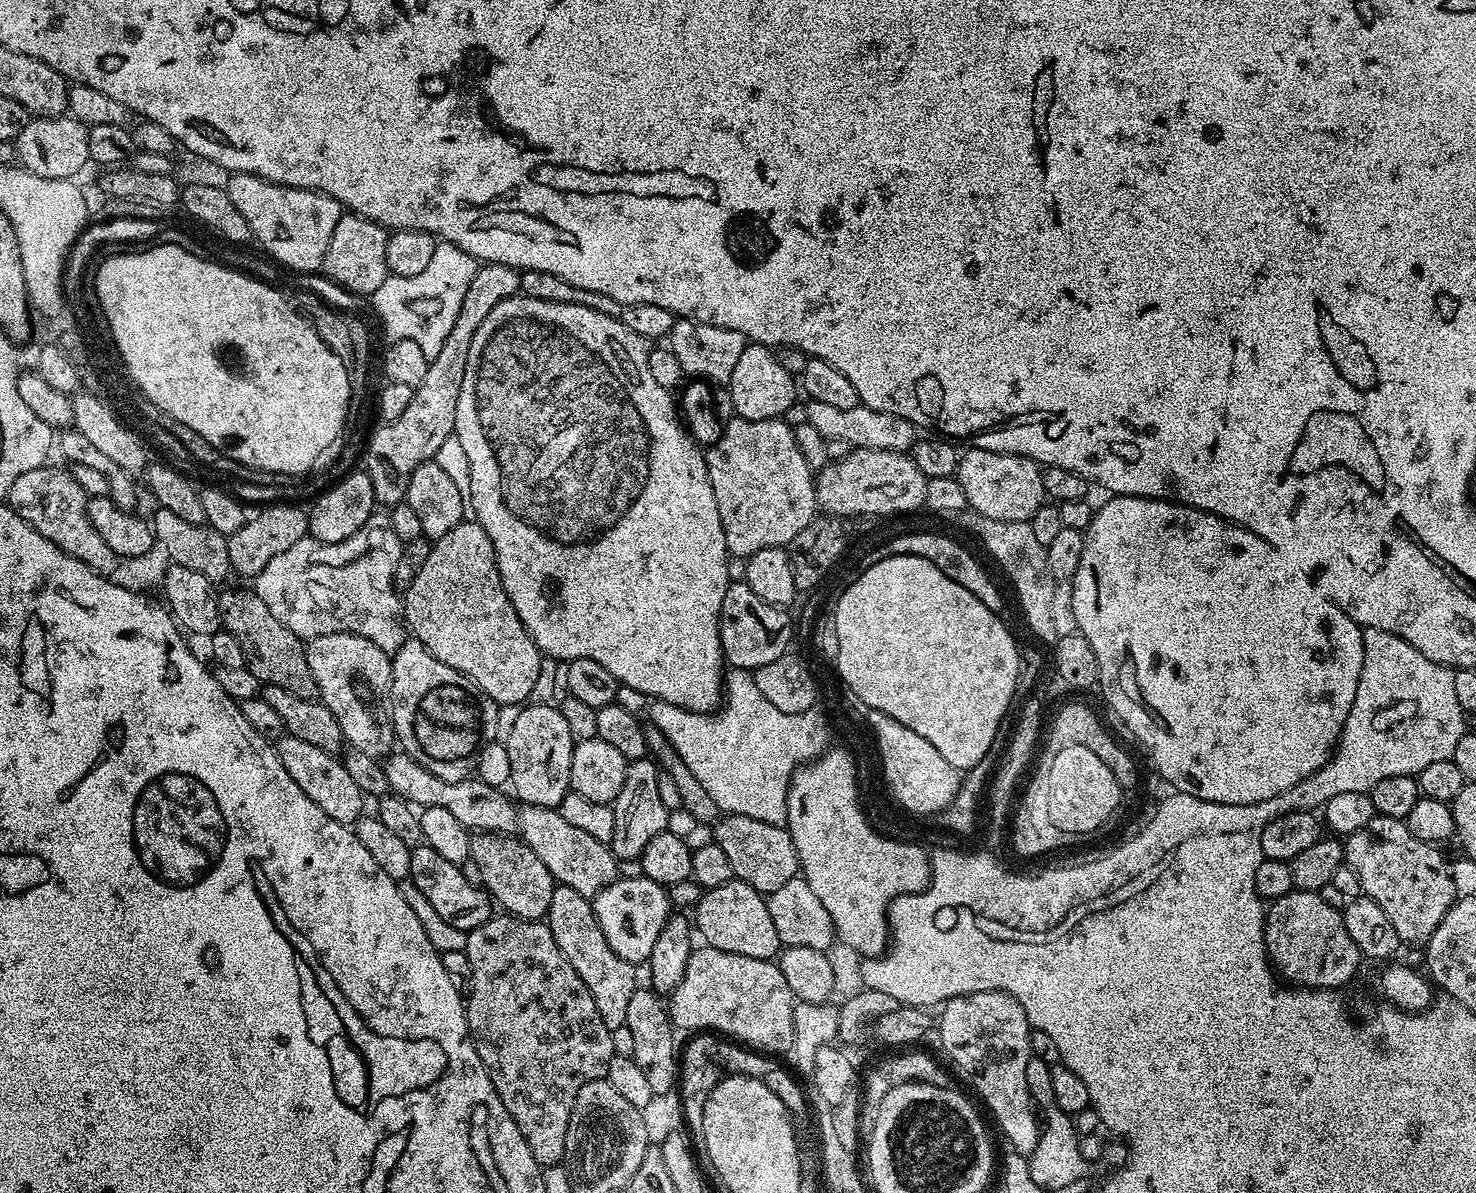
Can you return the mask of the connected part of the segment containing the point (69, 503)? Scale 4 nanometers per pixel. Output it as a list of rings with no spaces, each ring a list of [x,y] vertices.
[[[45,466],[38,470],[29,470],[21,474],[10,486],[6,502],[21,516],[42,538],[50,538],[54,546],[58,546],[66,554],[78,558],[78,562],[86,562],[90,570],[94,570],[99,576],[115,577],[116,571],[122,565],[122,557],[110,550],[106,538],[94,530],[94,526],[88,517],[88,493],[78,486],[75,475],[71,471],[63,472],[60,468]]]

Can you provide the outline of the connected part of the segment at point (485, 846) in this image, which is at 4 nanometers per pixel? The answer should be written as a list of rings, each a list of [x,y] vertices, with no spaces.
[[[478,832],[470,839],[468,851],[470,864],[480,871],[479,883],[505,913],[523,920],[544,920],[550,910],[550,894],[554,894],[557,883],[546,870],[543,862],[538,862],[538,854],[526,846],[519,835],[503,832]]]

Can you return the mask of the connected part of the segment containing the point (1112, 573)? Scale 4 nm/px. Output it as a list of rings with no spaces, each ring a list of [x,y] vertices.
[[[1113,495],[1108,498],[1108,501],[1101,508],[1097,507],[1093,511],[1092,520],[1089,522],[1088,527],[1083,530],[1083,534],[1082,562],[1078,562],[1078,570],[1072,575],[1070,581],[1072,597],[1074,598],[1076,627],[1078,632],[1086,638],[1086,641],[1090,642],[1090,647],[1094,650],[1094,655],[1098,660],[1098,670],[1100,671],[1098,688],[1104,691],[1105,702],[1112,707],[1113,714],[1136,735],[1137,742],[1148,751],[1148,756],[1152,759],[1153,766],[1160,771],[1160,776],[1166,783],[1173,784],[1171,787],[1175,791],[1185,792],[1194,798],[1202,798],[1206,802],[1218,802],[1219,804],[1229,804],[1230,806],[1246,806],[1247,804],[1266,802],[1266,798],[1274,798],[1278,794],[1298,786],[1298,782],[1310,778],[1310,774],[1318,771],[1331,758],[1336,745],[1340,742],[1342,730],[1346,726],[1346,718],[1350,714],[1350,706],[1354,706],[1354,698],[1358,694],[1358,678],[1362,674],[1362,666],[1364,665],[1364,629],[1353,622],[1333,600],[1326,598],[1326,594],[1322,594],[1322,590],[1312,581],[1312,577],[1307,576],[1298,566],[1286,562],[1286,558],[1282,558],[1282,554],[1278,554],[1278,550],[1274,550],[1274,546],[1270,546],[1270,542],[1266,542],[1258,534],[1254,534],[1238,524],[1229,524],[1227,520],[1222,519],[1220,516],[1203,512],[1197,508],[1189,508],[1186,504],[1177,504],[1163,498]]]

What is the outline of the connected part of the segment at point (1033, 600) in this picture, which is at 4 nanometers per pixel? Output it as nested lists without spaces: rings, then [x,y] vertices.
[[[969,508],[949,513],[945,519],[950,524],[954,523],[972,532],[982,542],[987,552],[1010,578],[1018,596],[1018,604],[1033,634],[1048,646],[1055,645],[1059,636],[1051,618],[1051,607],[1058,582],[1050,572],[1048,549],[1035,537],[1031,521],[1005,522],[1002,519],[988,518]]]

